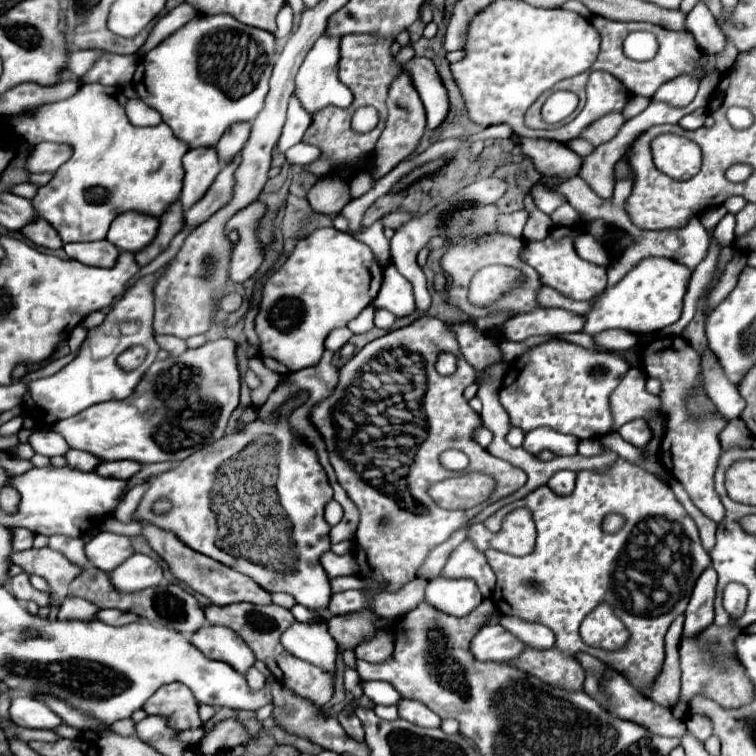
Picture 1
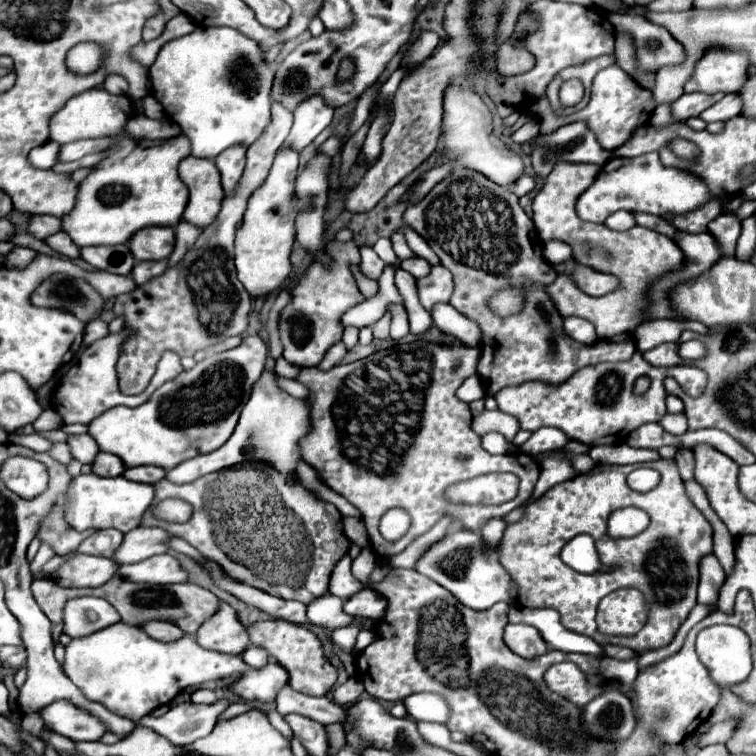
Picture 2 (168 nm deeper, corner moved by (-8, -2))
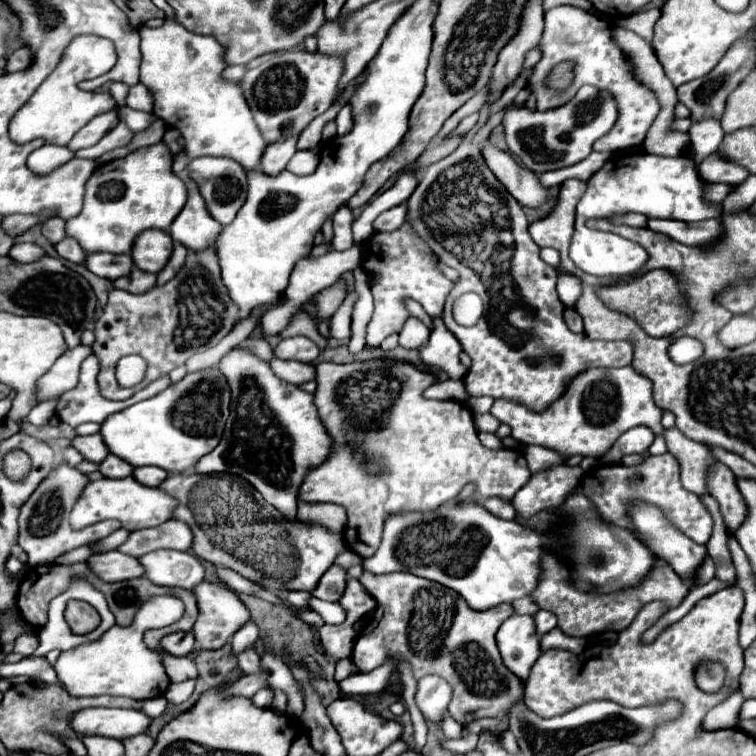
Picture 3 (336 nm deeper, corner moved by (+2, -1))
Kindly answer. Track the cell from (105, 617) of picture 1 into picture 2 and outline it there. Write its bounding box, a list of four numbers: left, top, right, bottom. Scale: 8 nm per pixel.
[141,622,185,642]

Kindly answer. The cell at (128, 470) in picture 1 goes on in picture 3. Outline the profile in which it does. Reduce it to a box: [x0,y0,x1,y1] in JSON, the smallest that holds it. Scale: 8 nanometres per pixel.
[133,467,167,487]

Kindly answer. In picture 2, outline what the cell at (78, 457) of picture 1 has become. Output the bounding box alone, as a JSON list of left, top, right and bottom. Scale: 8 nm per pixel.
[93,452,127,478]

